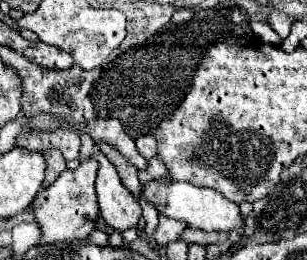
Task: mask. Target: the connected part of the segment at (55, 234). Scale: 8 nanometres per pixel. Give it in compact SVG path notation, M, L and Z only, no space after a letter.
M91 158L83 162L77 170L63 170L51 186L43 188L37 194L37 204L33 206L33 214L41 228L39 244L85 240L97 228L99 204L95 194L95 174L97 174L97 162Z

